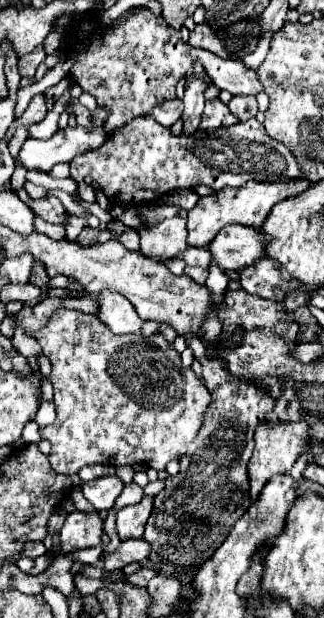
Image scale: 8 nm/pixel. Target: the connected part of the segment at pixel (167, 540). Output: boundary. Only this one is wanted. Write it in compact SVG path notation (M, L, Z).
M193 337L189 347L200 361L206 387L210 391L210 405L204 413L202 429L198 431L190 451L180 459L180 473L164 481L164 489L154 497L154 509L146 523L144 537L150 543L148 561L158 573L174 575L182 583L190 583L200 565L212 557L212 553L228 537L232 525L238 521L236 513L248 511L248 491L220 491L228 485L246 489L246 465L254 449L254 431L266 423L266 413L274 409L266 393L258 393L254 385L246 385L242 379L230 377L226 365L218 359L205 357L205 348L198 337Z

